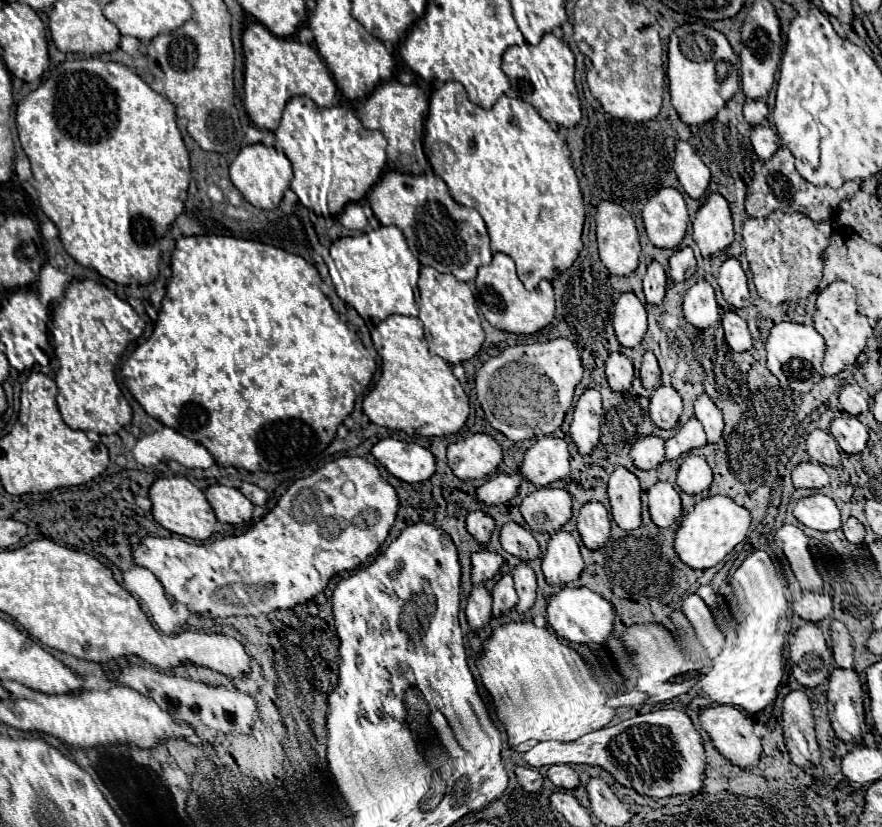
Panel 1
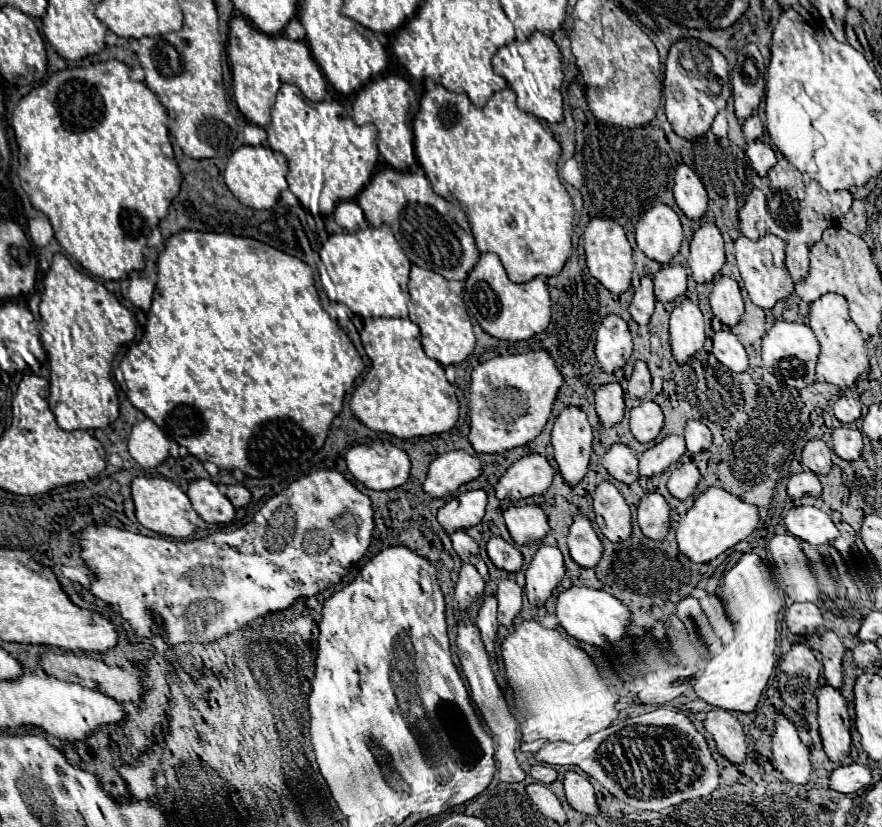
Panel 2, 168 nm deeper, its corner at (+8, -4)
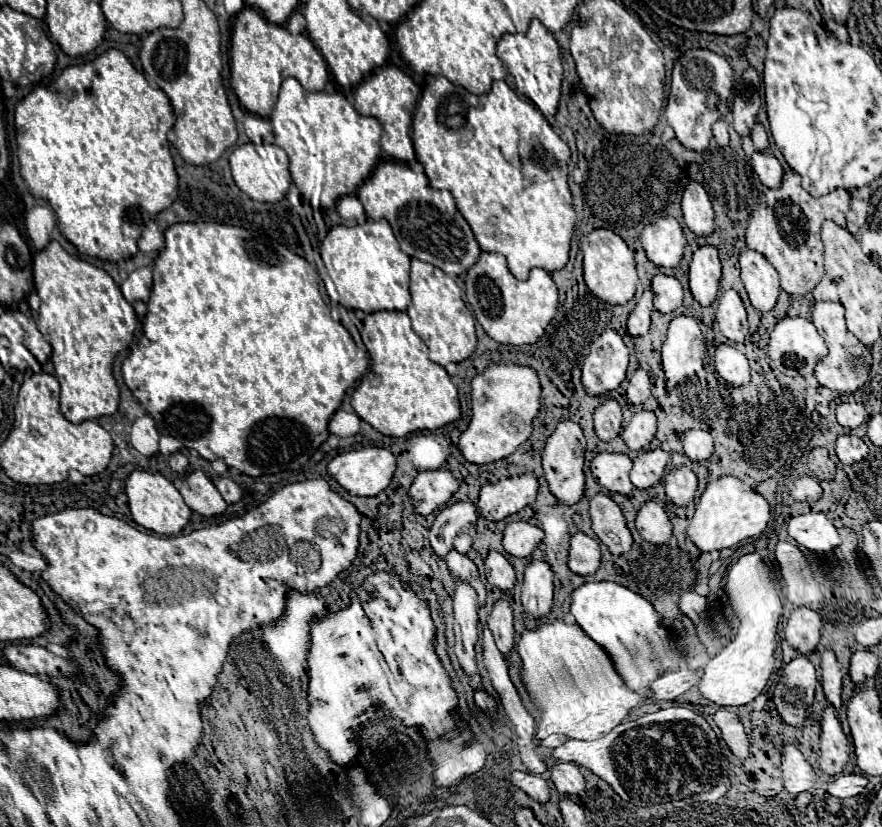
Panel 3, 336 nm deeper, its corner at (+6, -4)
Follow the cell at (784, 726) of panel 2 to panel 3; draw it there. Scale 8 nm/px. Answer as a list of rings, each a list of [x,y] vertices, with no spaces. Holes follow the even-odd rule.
[[[785,744],[783,746],[781,772],[783,772],[783,786],[791,794],[805,792],[805,790],[813,788],[813,784],[815,784],[815,772],[813,772],[813,768],[803,758],[799,748],[793,746],[793,744]]]

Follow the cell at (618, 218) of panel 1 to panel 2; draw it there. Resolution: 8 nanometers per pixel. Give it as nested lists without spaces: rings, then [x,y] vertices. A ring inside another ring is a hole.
[[[591,218],[589,224],[585,226],[583,242],[585,242],[587,268],[591,276],[595,276],[613,294],[625,292],[631,286],[631,276],[635,270],[635,264],[631,258],[631,244],[625,236],[625,230],[611,218]]]

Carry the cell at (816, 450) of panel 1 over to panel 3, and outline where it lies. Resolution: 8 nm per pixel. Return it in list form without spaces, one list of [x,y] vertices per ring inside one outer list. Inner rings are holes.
[[[825,448],[811,450],[807,464],[817,480],[833,480],[835,476],[835,462],[829,458],[829,452]]]

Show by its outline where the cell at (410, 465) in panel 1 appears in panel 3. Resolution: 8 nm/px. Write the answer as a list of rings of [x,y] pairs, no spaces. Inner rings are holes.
[[[377,446],[337,454],[327,464],[327,474],[353,496],[377,496],[395,472],[395,456]]]

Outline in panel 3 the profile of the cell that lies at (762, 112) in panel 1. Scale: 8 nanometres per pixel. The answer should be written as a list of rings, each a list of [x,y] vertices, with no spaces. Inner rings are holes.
[[[755,124],[755,126],[753,126],[753,130],[751,130],[751,140],[753,140],[753,144],[755,144],[755,148],[757,148],[759,152],[765,152],[765,150],[769,148],[769,136],[767,136],[767,132],[765,132],[765,128],[763,128],[761,124]]]

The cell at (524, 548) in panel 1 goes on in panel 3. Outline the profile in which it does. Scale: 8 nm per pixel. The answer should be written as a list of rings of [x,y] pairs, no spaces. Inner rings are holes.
[[[489,552],[485,560],[485,578],[501,592],[511,592],[515,584],[515,570],[509,560],[499,552]]]

